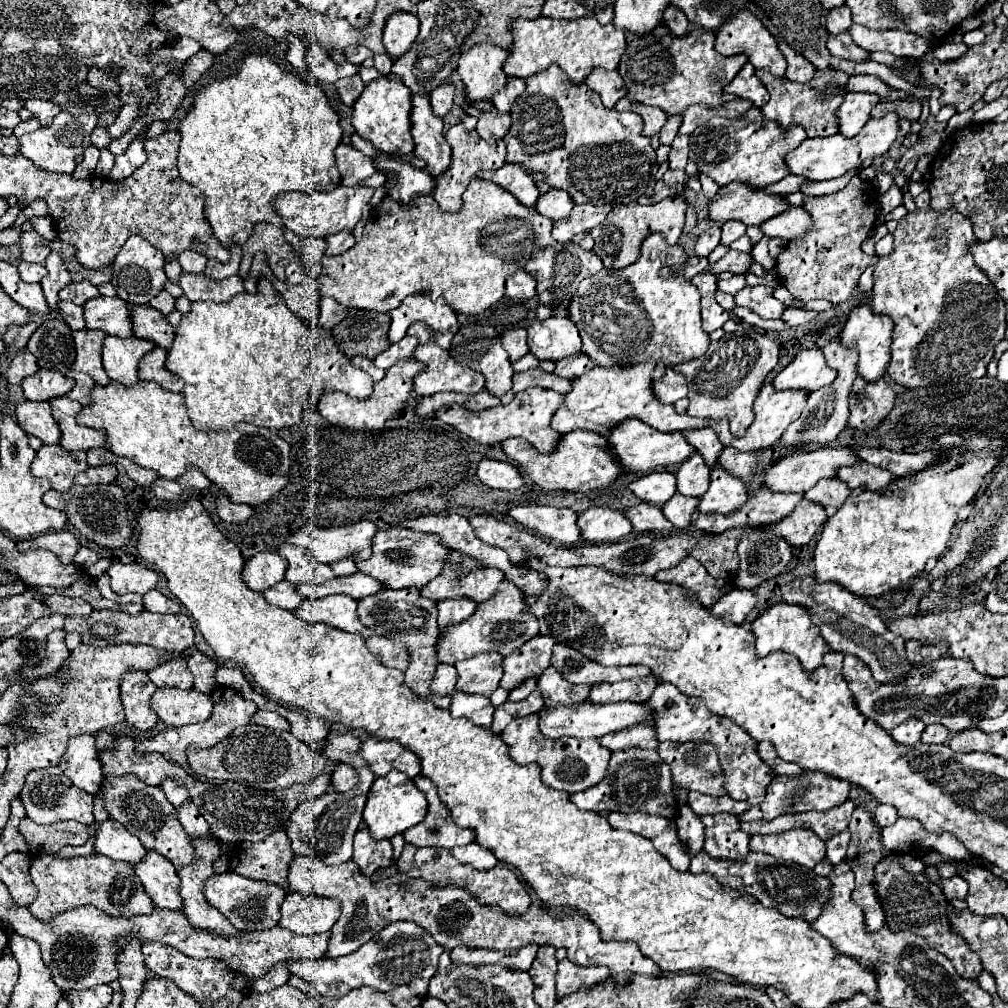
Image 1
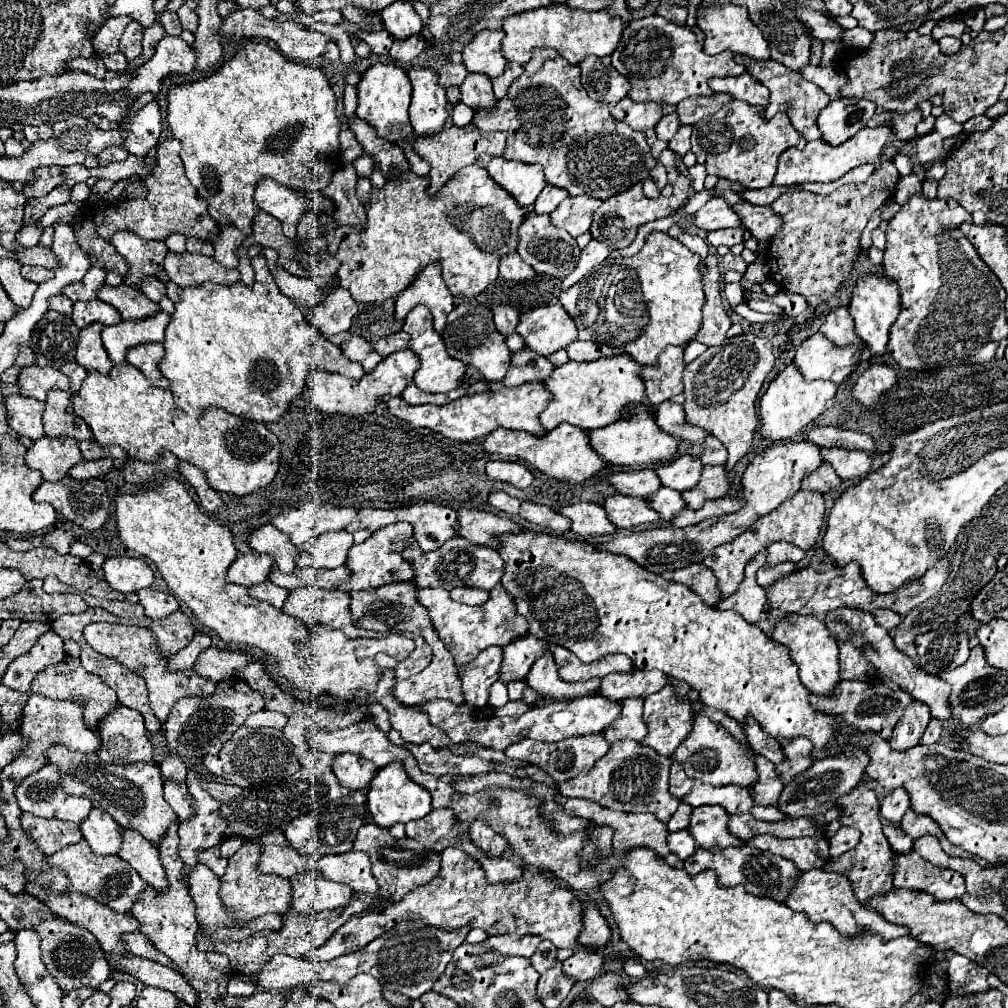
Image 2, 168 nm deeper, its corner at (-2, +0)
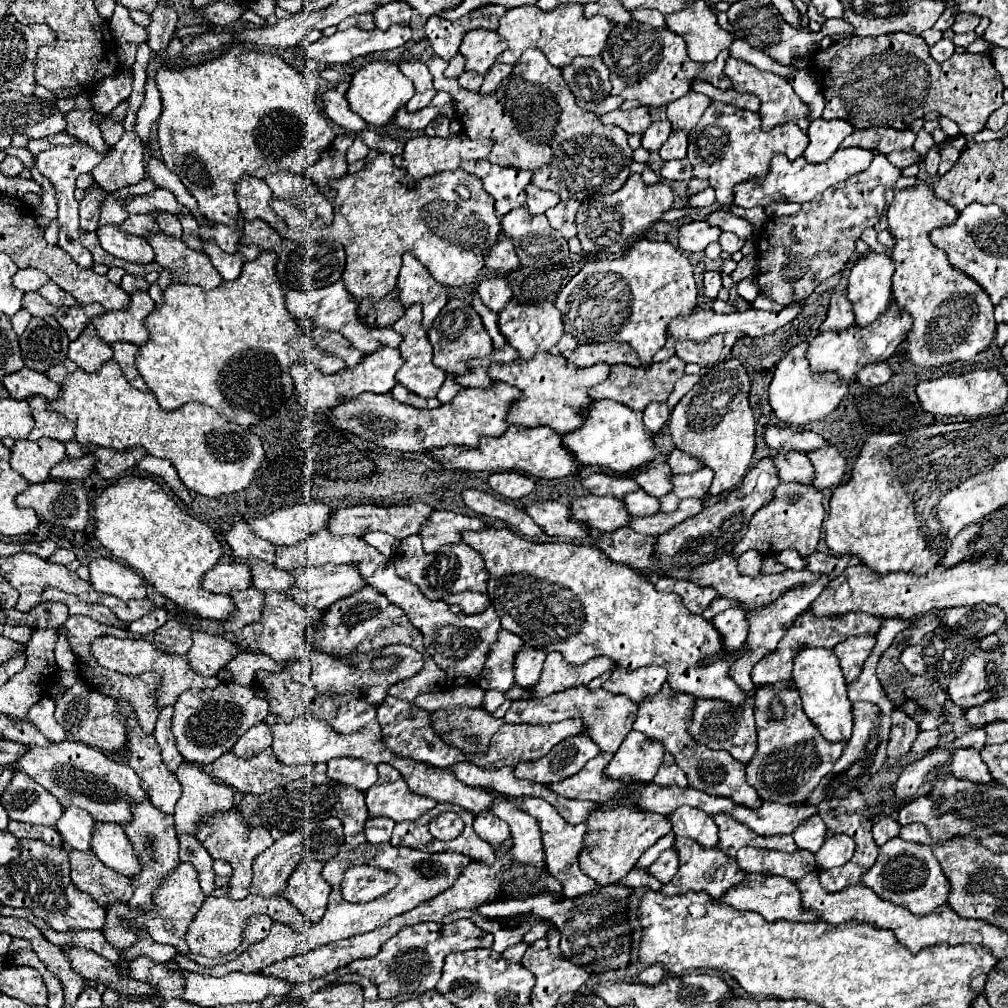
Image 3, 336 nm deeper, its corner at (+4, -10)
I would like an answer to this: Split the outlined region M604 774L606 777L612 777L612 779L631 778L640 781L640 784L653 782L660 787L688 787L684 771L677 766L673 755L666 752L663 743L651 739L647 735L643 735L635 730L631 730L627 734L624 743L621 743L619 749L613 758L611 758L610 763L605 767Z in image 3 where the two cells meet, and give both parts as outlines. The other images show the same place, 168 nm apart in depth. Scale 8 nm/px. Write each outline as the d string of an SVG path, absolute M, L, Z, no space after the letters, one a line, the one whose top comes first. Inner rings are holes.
M631 730L627 734L627 738L624 739L624 743L621 743L619 749L613 758L611 758L610 763L605 767L604 774L606 777L612 777L612 779L631 778L640 781L640 784L649 784L655 778L655 774L659 770L659 766L661 766L665 753L666 749L663 743L635 730Z
M668 752L665 753L661 766L659 766L659 770L657 770L652 782L660 787L688 787L684 771L677 766L673 755Z

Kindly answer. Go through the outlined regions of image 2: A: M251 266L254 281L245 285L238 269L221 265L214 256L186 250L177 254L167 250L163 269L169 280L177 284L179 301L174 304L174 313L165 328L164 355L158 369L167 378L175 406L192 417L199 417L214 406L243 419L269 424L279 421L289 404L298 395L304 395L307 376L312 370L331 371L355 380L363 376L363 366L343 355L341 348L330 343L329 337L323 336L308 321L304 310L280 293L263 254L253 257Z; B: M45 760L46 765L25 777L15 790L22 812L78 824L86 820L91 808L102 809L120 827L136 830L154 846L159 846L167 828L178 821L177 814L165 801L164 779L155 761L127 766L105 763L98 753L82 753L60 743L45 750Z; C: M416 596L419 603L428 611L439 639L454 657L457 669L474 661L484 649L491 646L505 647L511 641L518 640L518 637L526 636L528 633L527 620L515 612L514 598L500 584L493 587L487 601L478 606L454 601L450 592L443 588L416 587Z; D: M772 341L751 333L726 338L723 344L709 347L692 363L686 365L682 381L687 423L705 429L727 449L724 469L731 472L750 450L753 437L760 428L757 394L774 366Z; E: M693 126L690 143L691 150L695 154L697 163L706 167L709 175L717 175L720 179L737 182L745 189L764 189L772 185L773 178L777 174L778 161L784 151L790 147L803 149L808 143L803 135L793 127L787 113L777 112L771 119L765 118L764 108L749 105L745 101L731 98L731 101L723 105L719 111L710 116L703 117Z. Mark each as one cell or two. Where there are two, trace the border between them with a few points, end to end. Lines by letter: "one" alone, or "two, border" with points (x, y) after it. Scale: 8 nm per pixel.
A: two, border (240, 280), (231, 284), (207, 281), (198, 285), (180, 286), (178, 288)
B: two, border (46, 764), (53, 764), (58, 769), (59, 782), (65, 792), (84, 796), (93, 807)
C: one
D: one
E: one

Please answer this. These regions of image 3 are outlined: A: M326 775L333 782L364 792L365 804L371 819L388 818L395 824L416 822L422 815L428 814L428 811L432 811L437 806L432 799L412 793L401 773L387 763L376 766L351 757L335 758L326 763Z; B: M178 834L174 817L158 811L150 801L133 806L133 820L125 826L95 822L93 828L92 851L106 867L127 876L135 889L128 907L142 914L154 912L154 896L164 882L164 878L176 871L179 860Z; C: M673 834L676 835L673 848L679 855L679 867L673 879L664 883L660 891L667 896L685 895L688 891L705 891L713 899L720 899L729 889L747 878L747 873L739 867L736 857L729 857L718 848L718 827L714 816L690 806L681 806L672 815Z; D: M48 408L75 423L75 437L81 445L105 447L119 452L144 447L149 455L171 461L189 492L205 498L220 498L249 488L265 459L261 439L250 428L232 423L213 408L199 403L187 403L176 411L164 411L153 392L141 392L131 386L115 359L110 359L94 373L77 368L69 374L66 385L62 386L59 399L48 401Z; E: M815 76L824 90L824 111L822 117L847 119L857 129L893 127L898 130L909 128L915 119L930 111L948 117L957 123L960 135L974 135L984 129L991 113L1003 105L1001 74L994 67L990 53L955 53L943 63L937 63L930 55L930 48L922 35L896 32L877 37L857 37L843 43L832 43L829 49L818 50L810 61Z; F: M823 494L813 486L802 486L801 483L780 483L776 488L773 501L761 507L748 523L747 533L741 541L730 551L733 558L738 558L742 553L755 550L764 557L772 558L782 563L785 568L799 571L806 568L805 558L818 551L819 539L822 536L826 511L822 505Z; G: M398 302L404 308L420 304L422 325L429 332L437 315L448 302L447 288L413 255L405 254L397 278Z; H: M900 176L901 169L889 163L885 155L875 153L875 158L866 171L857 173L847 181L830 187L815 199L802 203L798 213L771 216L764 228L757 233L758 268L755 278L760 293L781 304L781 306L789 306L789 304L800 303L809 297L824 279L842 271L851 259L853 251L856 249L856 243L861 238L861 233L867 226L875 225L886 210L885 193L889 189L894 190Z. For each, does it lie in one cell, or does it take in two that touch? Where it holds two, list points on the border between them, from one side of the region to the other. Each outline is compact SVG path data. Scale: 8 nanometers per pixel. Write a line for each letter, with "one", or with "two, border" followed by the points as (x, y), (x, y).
A: two, border (377, 766), (377, 780), (363, 791)
B: two, border (124, 826), (124, 833), (133, 845), (142, 867), (140, 872), (131, 880)
C: two, border (676, 837), (691, 838), (704, 848), (717, 848)
D: one
E: one
F: two, border (772, 556), (784, 548), (792, 548), (803, 559)
G: one
H: one

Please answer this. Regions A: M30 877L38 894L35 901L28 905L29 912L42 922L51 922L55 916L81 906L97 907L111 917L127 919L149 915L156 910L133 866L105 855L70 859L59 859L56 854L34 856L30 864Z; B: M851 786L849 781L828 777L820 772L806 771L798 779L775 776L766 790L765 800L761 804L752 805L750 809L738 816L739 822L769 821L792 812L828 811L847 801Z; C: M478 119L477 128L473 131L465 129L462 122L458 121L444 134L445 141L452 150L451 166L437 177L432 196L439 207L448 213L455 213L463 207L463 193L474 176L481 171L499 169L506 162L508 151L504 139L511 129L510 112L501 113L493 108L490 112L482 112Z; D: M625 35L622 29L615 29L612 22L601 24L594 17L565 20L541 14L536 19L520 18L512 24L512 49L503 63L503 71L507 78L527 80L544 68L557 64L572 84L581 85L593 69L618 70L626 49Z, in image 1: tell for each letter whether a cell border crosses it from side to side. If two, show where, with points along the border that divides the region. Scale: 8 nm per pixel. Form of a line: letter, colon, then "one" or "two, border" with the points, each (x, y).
A: one
B: one
C: two, border (473, 130), (487, 141), (494, 139), (503, 140)
D: one

